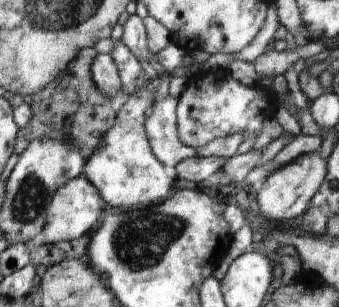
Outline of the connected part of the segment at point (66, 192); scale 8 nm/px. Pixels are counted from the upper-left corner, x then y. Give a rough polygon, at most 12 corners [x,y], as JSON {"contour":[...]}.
{"contour":[[85,172],[56,195],[46,243],[98,227],[108,203]]}

